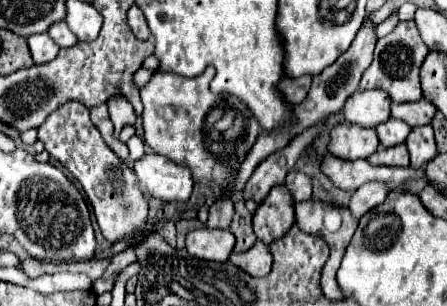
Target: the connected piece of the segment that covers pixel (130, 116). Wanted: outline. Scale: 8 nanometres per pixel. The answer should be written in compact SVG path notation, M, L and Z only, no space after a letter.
M112 98L107 102L110 119L114 125L114 135L119 138L124 125L135 125L136 115L130 103L124 98Z

